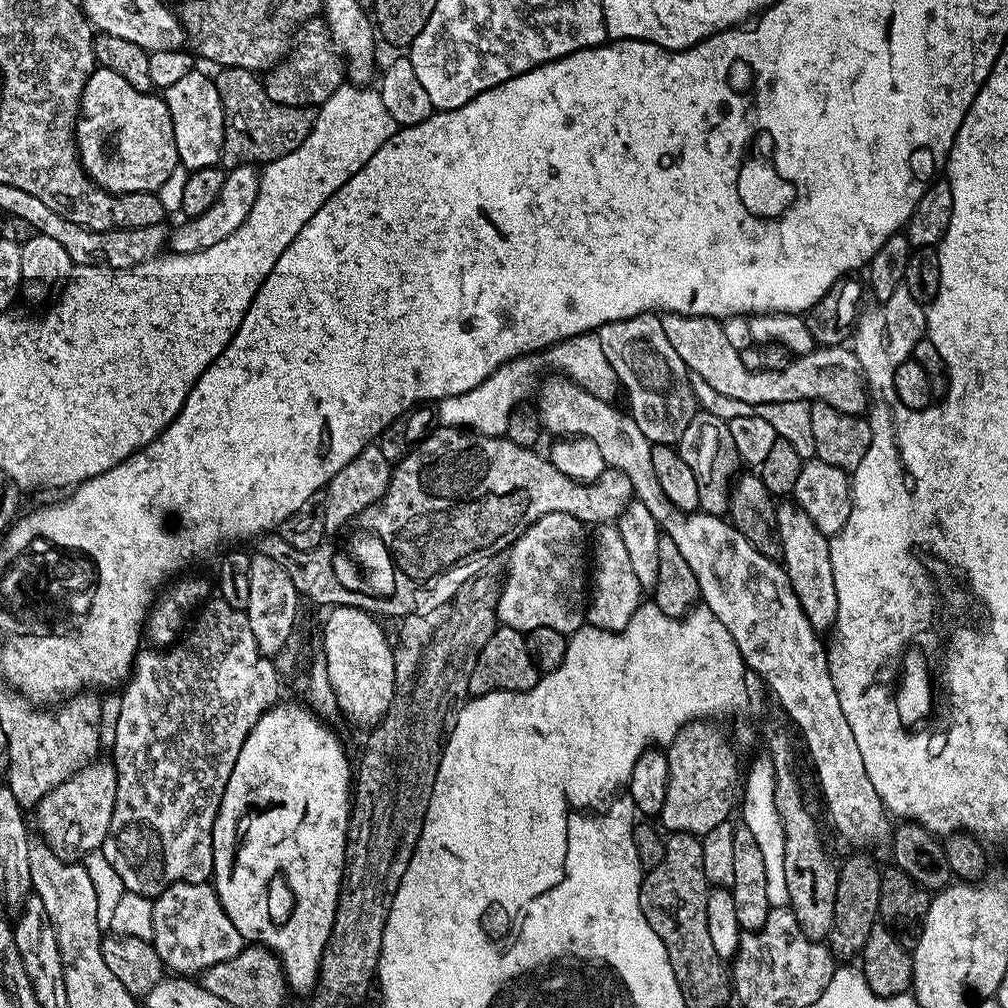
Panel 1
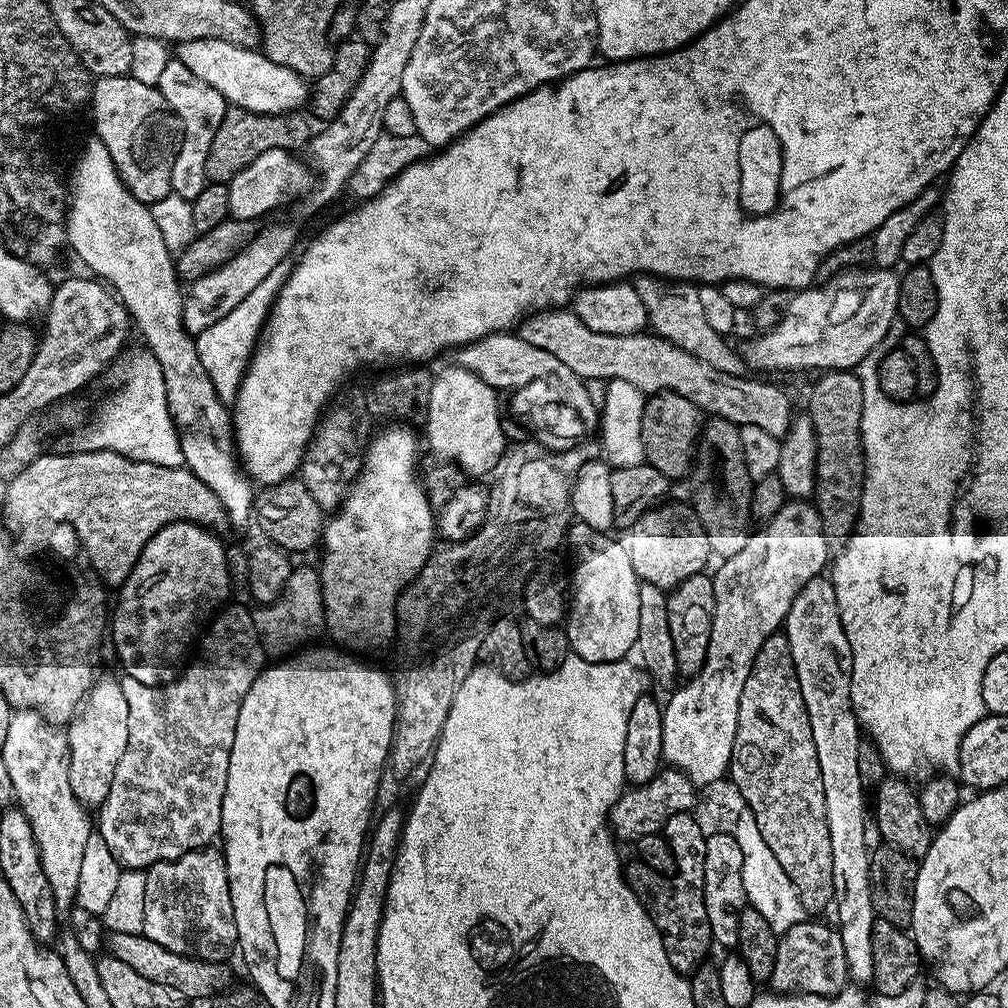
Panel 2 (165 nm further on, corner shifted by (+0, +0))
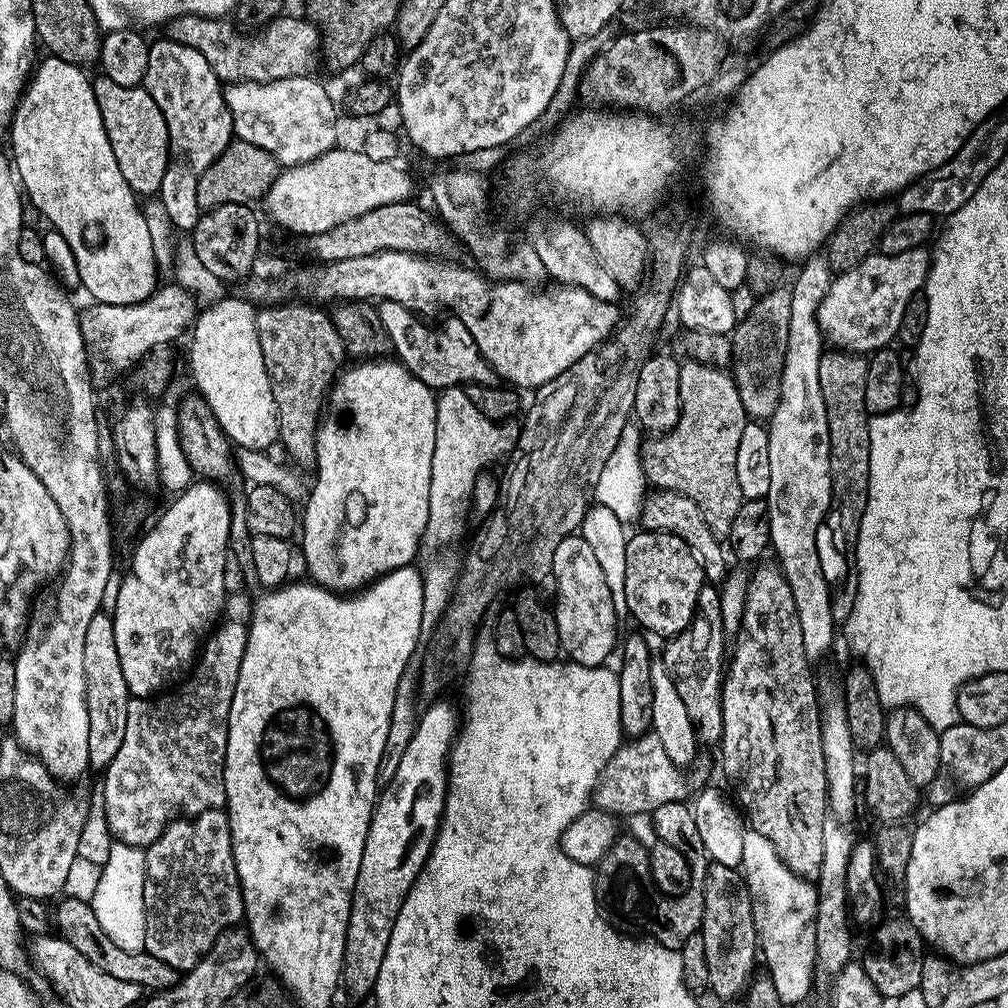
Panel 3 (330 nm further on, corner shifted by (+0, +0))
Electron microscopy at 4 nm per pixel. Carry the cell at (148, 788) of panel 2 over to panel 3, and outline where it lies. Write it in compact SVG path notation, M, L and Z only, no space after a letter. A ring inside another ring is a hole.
M225 619L205 639L190 678L167 694L155 698L129 699L126 738L122 738L122 750L114 754L114 762L110 762L103 773L104 820L119 843L147 849L166 830L166 826L181 814L193 817L207 808L225 807L224 759L228 741L228 715L234 698L234 686L238 686L242 654L246 654L247 637L248 625L244 620Z

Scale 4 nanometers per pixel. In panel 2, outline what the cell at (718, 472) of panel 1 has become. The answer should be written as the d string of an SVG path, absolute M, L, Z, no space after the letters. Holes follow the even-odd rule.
M661 392L647 397L642 414L642 446L647 463L676 482L689 475L694 463L694 453L702 431L702 413L686 398L673 392Z

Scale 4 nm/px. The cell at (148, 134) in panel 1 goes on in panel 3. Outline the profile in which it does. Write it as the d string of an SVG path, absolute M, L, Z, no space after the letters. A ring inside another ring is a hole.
M103 74L92 80L92 86L123 177L137 197L155 197L162 186L168 165L168 127L158 102L154 102L144 87L118 86L118 82L110 82L110 78Z

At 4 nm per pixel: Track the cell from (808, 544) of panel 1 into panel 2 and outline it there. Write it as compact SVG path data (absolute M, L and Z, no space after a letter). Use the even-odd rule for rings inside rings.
M817 578L806 582L798 590L798 598L790 606L782 625L788 638L790 654L794 658L794 670L798 674L798 686L802 690L802 702L806 702L806 714L810 718L810 730L814 730L814 746L818 750L818 766L822 770L822 790L826 794L826 822L830 826L830 850L834 854L834 912L835 927L842 938L842 950L846 950L846 966L849 977L857 985L871 985L874 974L874 951L871 932L878 919L872 905L872 887L868 877L870 843L864 837L864 796L862 778L858 778L858 746L862 739L860 721L852 709L852 651L846 642L846 630L838 610L838 598L834 594L831 579Z

